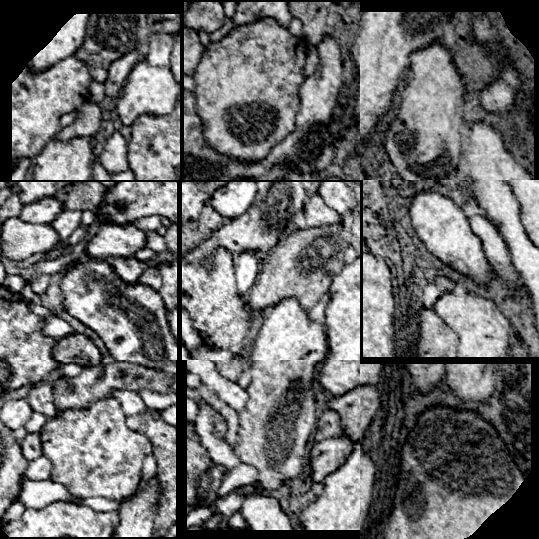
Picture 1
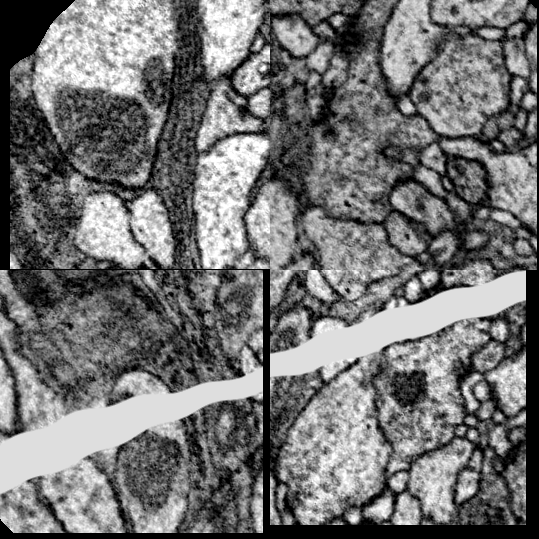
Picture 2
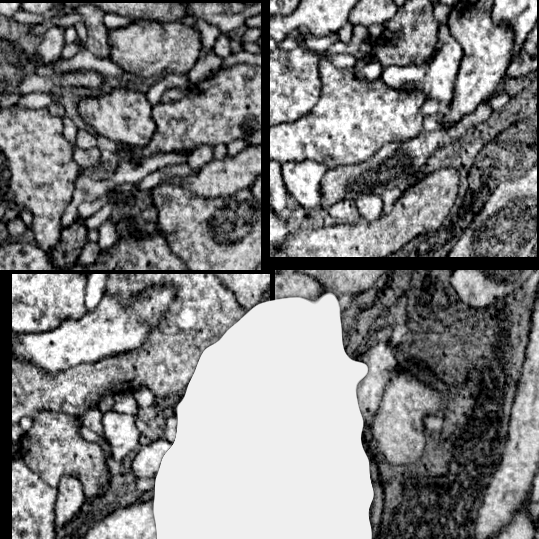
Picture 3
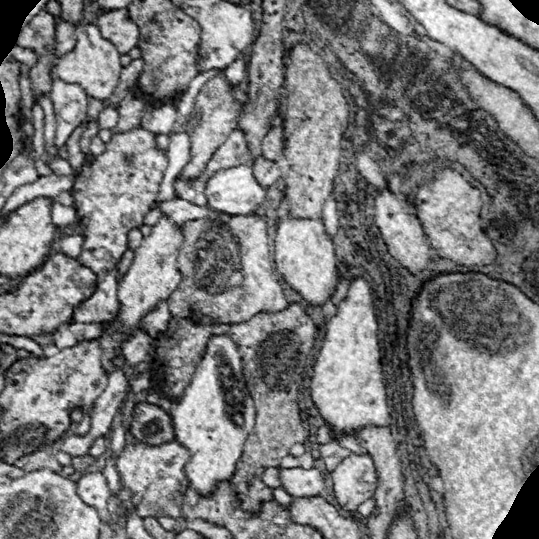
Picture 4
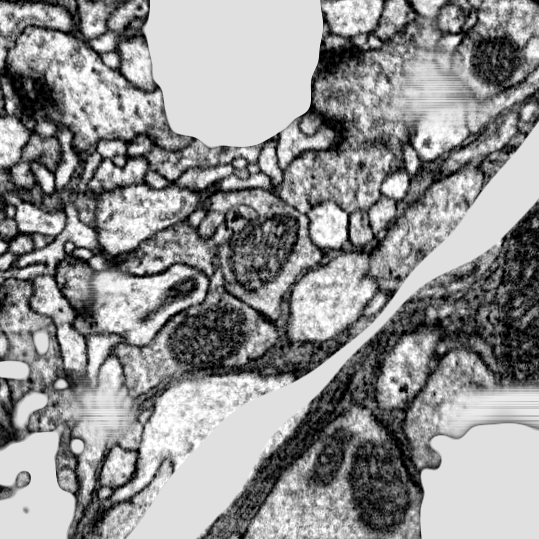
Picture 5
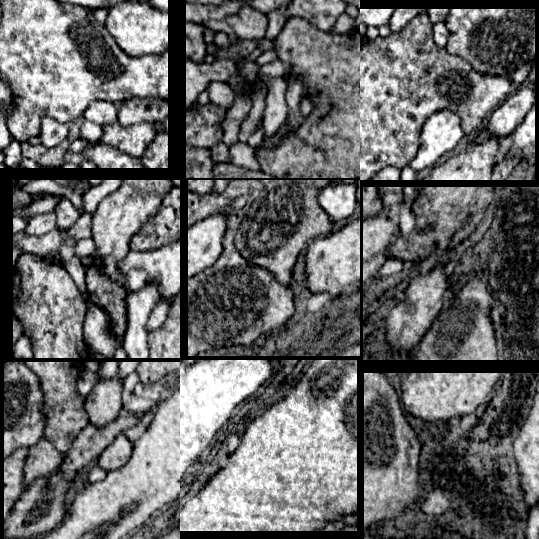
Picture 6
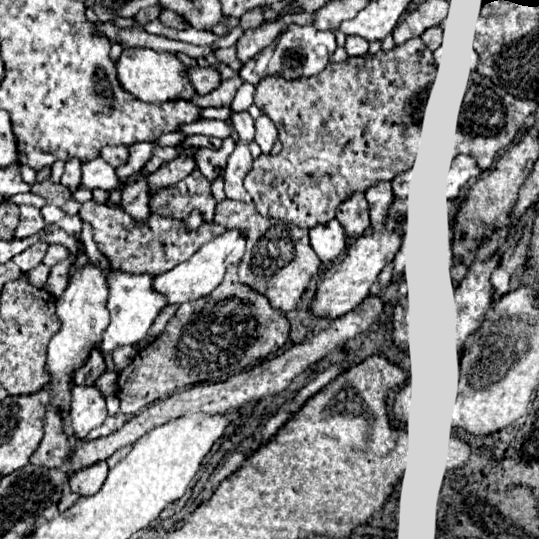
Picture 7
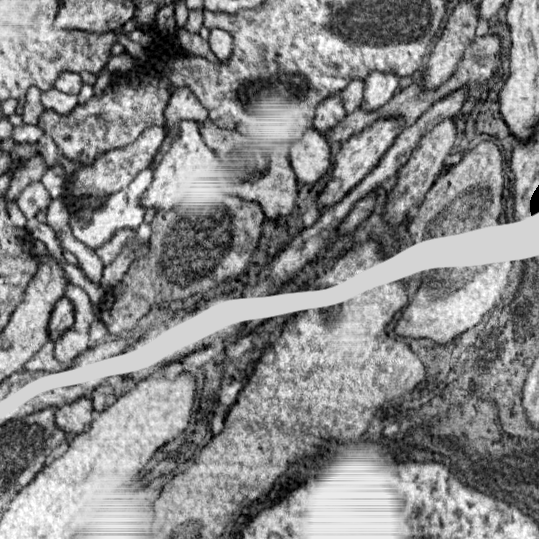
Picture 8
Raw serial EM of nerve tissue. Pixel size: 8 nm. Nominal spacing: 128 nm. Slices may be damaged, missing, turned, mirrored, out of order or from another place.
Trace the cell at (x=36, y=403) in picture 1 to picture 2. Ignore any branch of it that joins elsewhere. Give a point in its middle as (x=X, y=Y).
(x=511, y=136)

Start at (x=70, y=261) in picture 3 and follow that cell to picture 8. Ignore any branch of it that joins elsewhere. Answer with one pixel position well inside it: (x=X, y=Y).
(x=63, y=316)

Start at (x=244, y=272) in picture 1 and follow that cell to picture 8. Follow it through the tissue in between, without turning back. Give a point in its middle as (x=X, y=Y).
(x=222, y=43)

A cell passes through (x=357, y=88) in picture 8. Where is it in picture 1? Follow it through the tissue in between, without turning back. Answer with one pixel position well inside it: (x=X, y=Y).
(x=336, y=192)

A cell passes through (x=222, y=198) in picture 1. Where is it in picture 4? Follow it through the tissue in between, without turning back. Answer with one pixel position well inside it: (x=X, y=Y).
(x=235, y=191)

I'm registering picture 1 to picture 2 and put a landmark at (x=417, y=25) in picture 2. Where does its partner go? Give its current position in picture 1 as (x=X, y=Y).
(x=133, y=509)

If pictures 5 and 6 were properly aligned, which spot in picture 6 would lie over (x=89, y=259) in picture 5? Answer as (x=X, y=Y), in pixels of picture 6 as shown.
(x=104, y=238)

